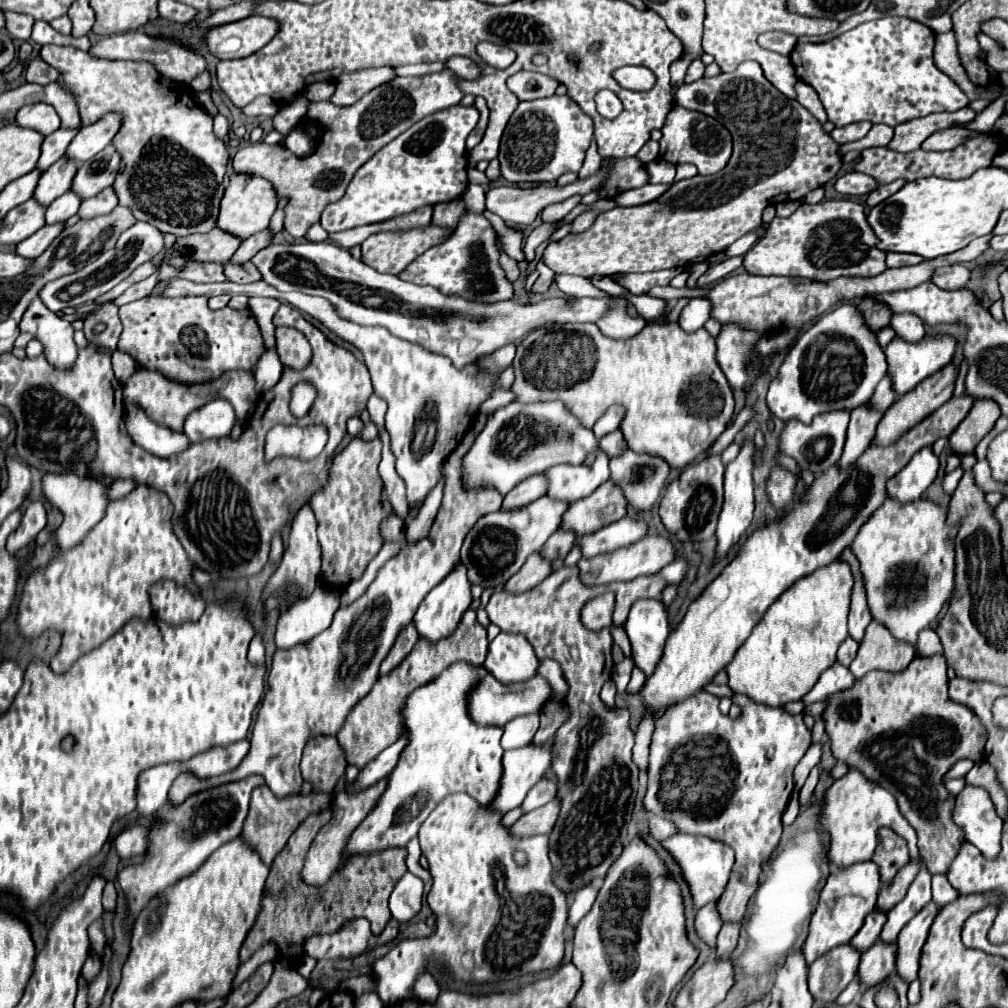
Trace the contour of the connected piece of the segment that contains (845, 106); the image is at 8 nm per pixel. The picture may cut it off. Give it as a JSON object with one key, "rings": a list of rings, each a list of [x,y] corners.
{"rings":[[[905,17],[863,23],[823,43],[797,43],[791,61],[795,75],[811,85],[835,127],[855,121],[899,125],[929,113],[957,111],[969,99],[959,85],[933,63],[935,35],[927,25]]]}

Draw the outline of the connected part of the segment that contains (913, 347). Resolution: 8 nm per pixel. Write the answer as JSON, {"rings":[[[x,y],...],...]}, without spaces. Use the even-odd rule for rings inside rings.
{"rings":[[[933,335],[933,337],[925,337],[919,343],[905,343],[903,339],[895,337],[889,347],[885,349],[887,355],[887,363],[889,363],[889,373],[893,377],[893,389],[899,395],[909,393],[915,385],[919,385],[923,379],[927,379],[929,375],[937,373],[941,367],[945,367],[955,353],[957,347],[957,339],[951,335]]]}

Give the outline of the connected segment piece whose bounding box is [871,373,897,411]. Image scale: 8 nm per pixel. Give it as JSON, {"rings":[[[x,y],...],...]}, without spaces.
{"rings":[[[889,373],[883,377],[883,381],[877,385],[873,397],[871,397],[873,405],[879,409],[879,411],[887,411],[895,401],[897,401],[897,393],[893,393],[891,385],[889,385]]]}

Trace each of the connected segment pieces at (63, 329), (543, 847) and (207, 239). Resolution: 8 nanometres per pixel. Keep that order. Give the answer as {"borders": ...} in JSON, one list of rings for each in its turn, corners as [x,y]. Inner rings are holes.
{"borders":[[[[33,299],[23,313],[19,329],[33,333],[43,343],[47,361],[57,369],[69,369],[77,359],[77,345],[73,341],[73,327],[53,311],[49,311],[41,299]]],[[[455,793],[445,797],[439,807],[425,819],[419,829],[419,845],[423,855],[429,861],[429,873],[433,877],[433,887],[429,891],[427,903],[437,915],[437,931],[429,939],[409,939],[397,943],[385,957],[375,961],[373,979],[375,993],[381,997],[383,1005],[395,1005],[413,997],[413,981],[425,971],[427,961],[451,969],[459,979],[471,979],[477,983],[513,979],[525,973],[537,973],[545,969],[559,967],[565,955],[565,925],[567,925],[567,907],[565,893],[553,885],[553,865],[549,865],[549,837],[547,835],[529,835],[513,837],[509,827],[501,823],[503,813],[497,809],[481,807],[465,793]],[[523,847],[527,853],[527,865],[521,867],[513,861],[513,851]],[[465,953],[473,955],[473,969],[461,965]]],[[[215,227],[205,235],[191,235],[177,239],[175,247],[165,251],[165,259],[175,267],[185,265],[187,261],[225,263],[233,257],[239,245],[241,245],[239,237],[233,237],[231,233],[225,233],[223,229]]]]}

